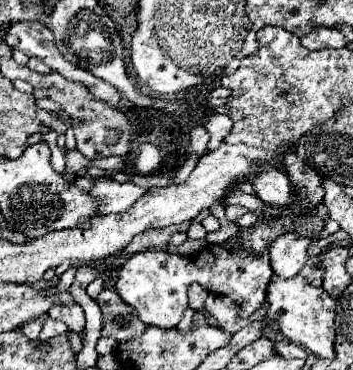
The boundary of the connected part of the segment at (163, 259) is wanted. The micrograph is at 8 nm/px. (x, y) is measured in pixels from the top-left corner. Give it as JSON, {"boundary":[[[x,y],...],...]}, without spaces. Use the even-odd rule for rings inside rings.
{"boundary":[[[293,151],[285,155],[283,159],[283,169],[291,179],[295,201],[291,207],[267,207],[265,217],[259,217],[257,223],[253,223],[247,229],[241,229],[241,237],[245,241],[243,247],[239,249],[227,249],[225,245],[207,245],[199,255],[195,257],[183,257],[183,255],[173,255],[167,251],[143,251],[127,259],[127,263],[121,267],[117,280],[117,293],[123,297],[125,303],[133,305],[139,311],[141,321],[147,325],[155,325],[162,329],[173,328],[180,322],[188,306],[187,291],[191,283],[203,285],[207,291],[225,295],[233,299],[237,305],[241,305],[241,317],[249,317],[253,311],[257,311],[267,295],[267,283],[273,275],[273,269],[269,265],[269,247],[271,243],[293,229],[293,219],[301,213],[309,213],[317,203],[321,203],[325,191],[321,189],[321,179],[319,175],[307,167]],[[299,187],[307,187],[309,203],[299,201]],[[147,295],[149,295],[149,319],[147,319]]]}

